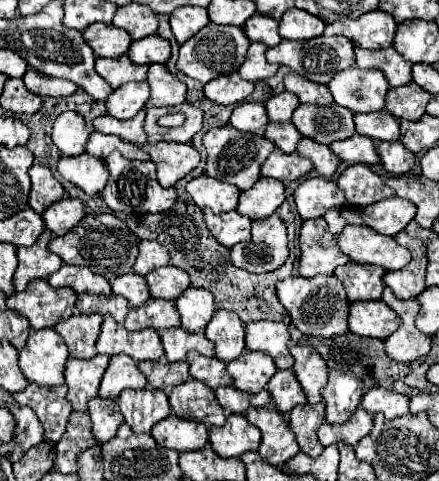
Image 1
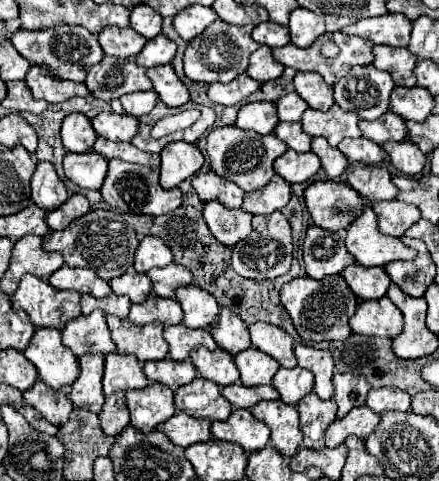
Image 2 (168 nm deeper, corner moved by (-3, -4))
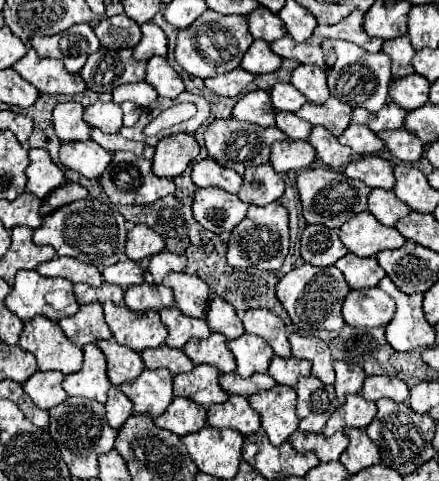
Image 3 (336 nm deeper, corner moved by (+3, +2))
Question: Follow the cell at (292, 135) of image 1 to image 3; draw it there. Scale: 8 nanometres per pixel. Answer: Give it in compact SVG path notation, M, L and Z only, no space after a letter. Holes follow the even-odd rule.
M276 112L276 126L292 140L308 140L312 126L292 112Z

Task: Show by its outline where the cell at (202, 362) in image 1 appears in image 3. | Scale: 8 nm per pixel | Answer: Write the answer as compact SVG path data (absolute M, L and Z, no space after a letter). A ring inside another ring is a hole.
M210 334L210 338L206 338L206 340L192 338L186 342L186 346L182 350L194 364L216 366L222 374L236 370L236 362L234 362L232 352L228 350L226 338L222 334Z

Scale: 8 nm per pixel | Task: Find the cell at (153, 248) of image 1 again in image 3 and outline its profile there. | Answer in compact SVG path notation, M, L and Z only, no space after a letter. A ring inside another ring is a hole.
M138 224L128 232L126 242L126 256L134 262L142 258L150 258L152 254L158 254L164 250L164 240L160 234L156 234L152 228Z

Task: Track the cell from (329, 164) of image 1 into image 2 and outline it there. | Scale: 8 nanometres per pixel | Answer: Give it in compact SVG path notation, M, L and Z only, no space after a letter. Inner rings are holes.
M314 138L312 152L322 160L322 168L326 170L328 178L338 178L348 166L346 156L342 156L342 152L338 152L338 148L332 148L326 142L326 138Z

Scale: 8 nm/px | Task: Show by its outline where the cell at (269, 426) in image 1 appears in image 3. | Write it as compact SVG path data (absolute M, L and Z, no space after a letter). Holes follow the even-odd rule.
M274 386L272 390L252 394L250 406L260 414L262 430L274 446L280 446L288 440L290 434L298 430L296 414L296 392L290 386Z

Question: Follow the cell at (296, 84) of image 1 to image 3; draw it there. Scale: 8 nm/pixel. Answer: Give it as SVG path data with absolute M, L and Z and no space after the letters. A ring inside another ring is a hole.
M300 64L294 68L290 84L296 86L314 104L324 104L330 96L326 88L326 72L312 64Z

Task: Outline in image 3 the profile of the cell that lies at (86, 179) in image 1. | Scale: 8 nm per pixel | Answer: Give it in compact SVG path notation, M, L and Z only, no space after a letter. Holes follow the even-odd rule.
M92 140L66 142L60 148L60 162L86 178L100 178L110 160L112 154L102 146L96 146L96 142Z

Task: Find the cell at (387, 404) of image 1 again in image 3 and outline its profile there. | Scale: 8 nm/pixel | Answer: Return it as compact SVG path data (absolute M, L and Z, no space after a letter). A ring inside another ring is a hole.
M368 376L364 380L362 396L366 400L380 400L380 398L390 398L394 402L406 402L408 390L406 384L398 378L388 378L388 376Z

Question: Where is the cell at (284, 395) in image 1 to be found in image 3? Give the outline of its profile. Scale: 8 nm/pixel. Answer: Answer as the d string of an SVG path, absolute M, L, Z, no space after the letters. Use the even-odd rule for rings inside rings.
M274 356L270 362L270 368L268 368L268 374L276 380L276 384L294 388L298 384L300 376L310 376L310 370L312 370L312 364L308 360L298 360L294 356L290 356L290 358Z

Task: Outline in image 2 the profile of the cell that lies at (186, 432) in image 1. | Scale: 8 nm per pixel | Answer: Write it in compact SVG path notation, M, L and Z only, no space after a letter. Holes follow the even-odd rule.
M176 412L170 420L162 422L158 426L160 432L164 432L174 444L182 446L182 448L188 448L192 444L198 444L198 442L206 442L212 432L210 432L210 420L206 418L192 418L184 412Z

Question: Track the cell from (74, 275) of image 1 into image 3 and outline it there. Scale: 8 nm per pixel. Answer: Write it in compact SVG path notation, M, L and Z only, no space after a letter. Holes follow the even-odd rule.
M54 258L48 262L42 262L36 268L38 274L46 276L46 278L68 278L72 282L86 282L90 286L100 286L102 284L102 274L98 272L96 266L74 260L74 258Z

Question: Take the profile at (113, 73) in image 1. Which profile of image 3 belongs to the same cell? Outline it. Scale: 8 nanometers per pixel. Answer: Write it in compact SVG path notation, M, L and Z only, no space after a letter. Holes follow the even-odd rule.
M100 48L88 56L80 72L86 86L94 92L112 92L114 88L130 82L142 82L146 76L146 62L132 58L132 50L108 50Z

